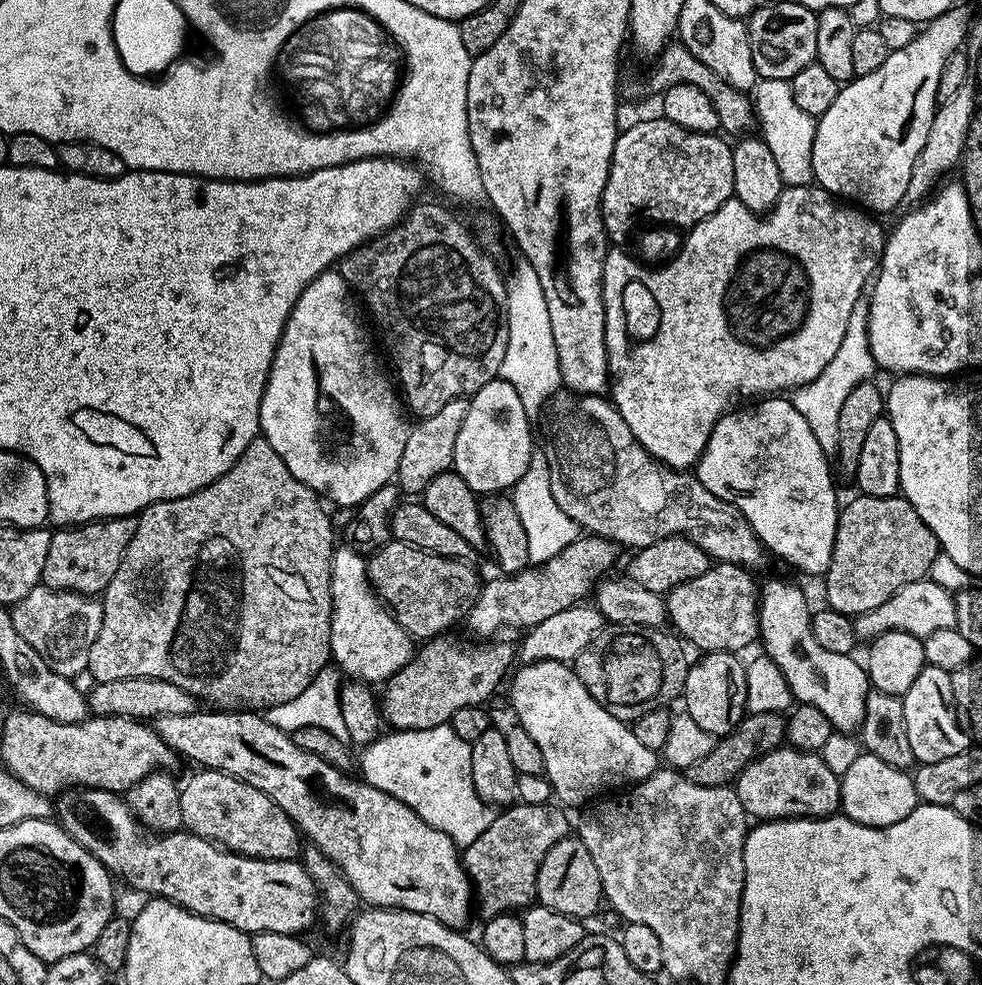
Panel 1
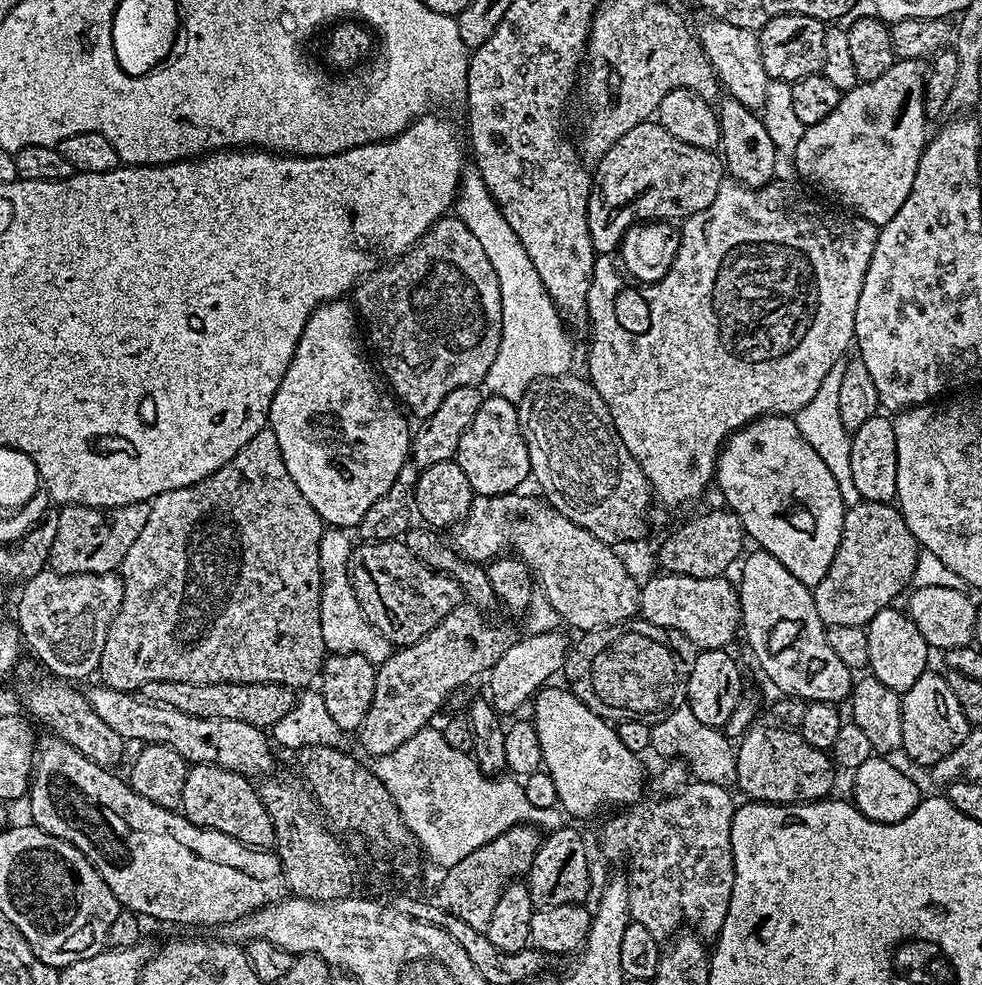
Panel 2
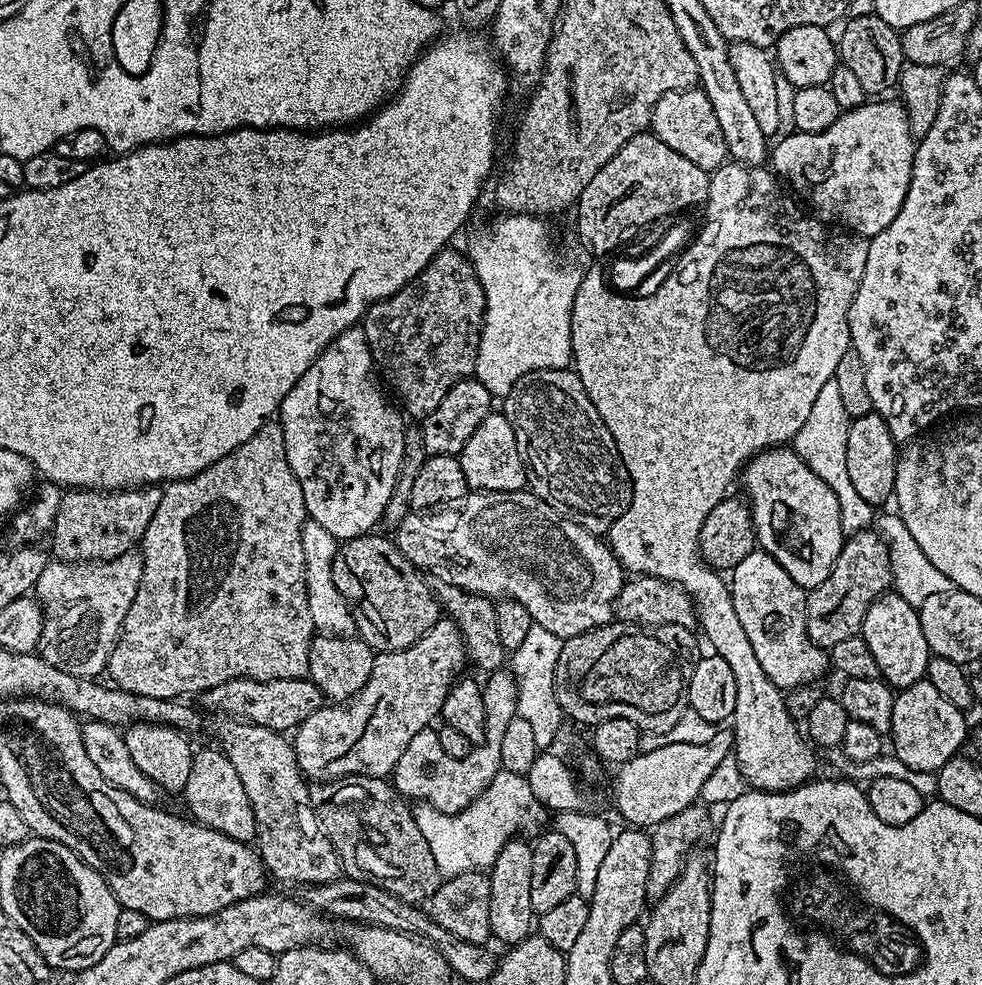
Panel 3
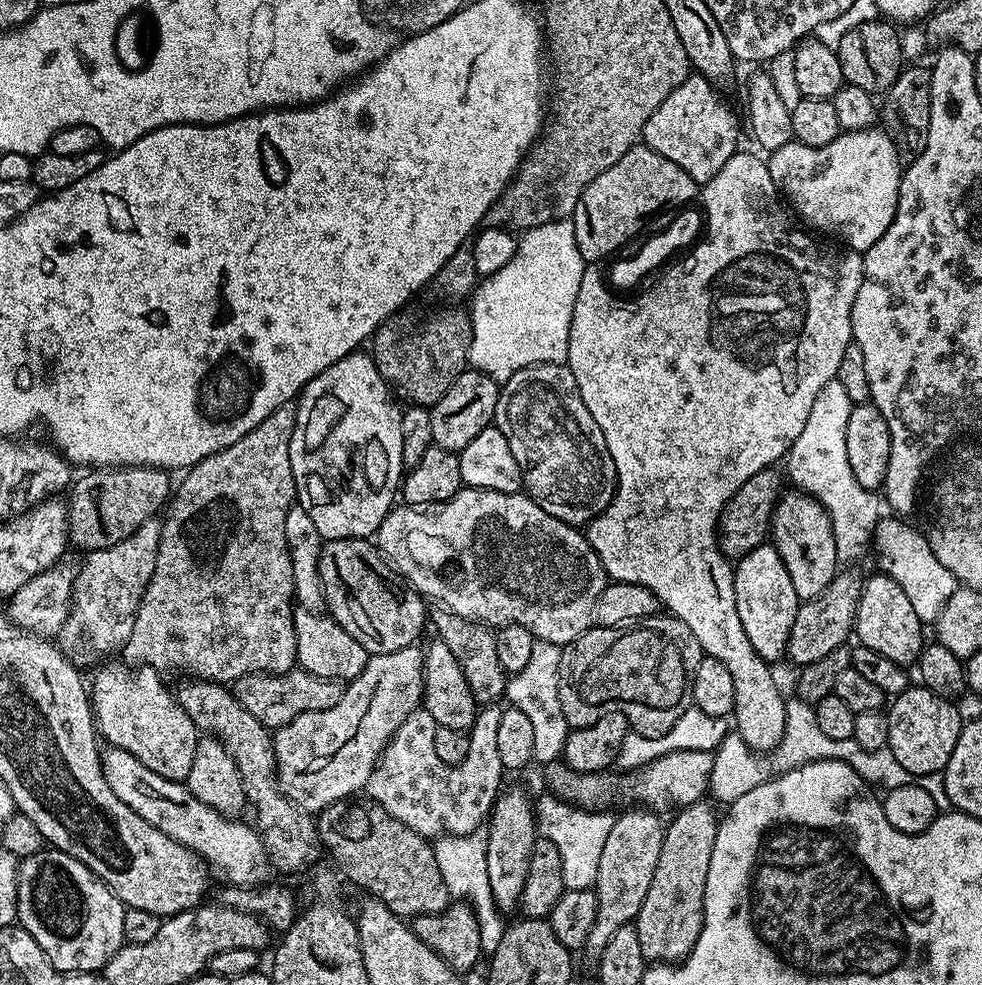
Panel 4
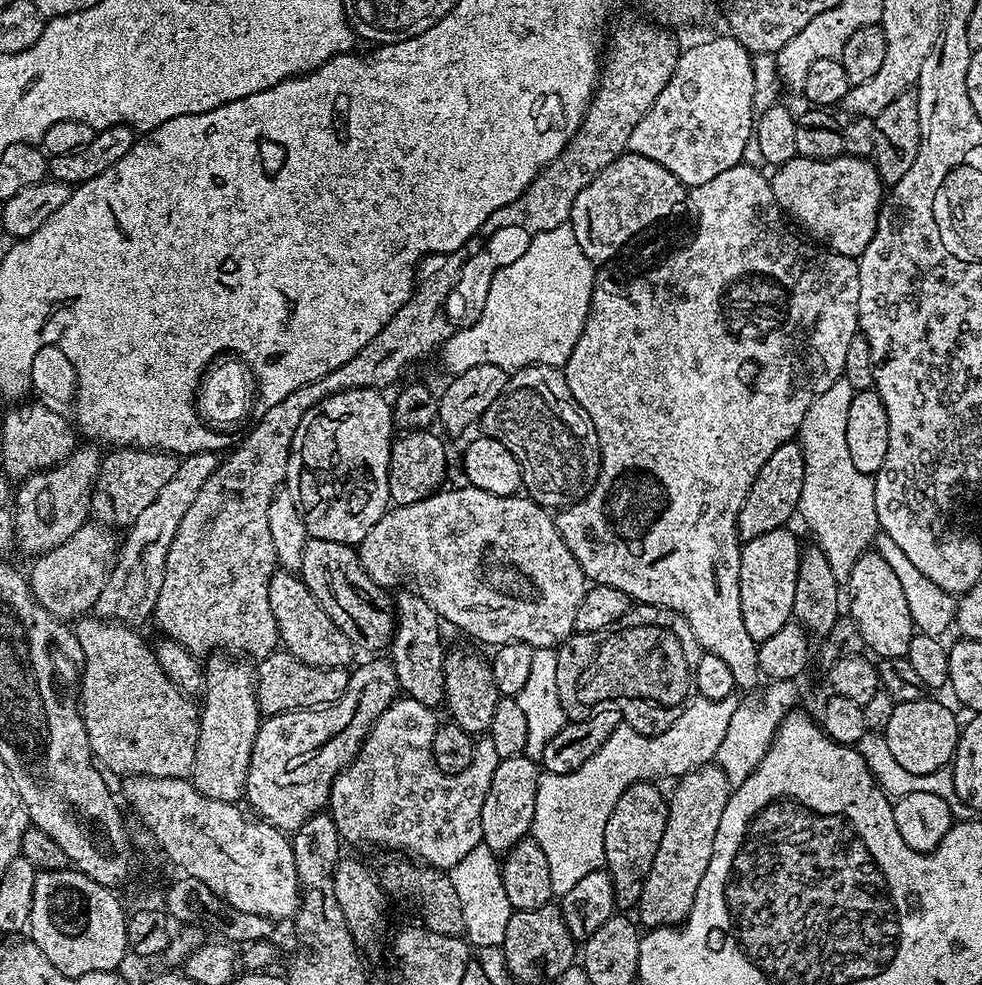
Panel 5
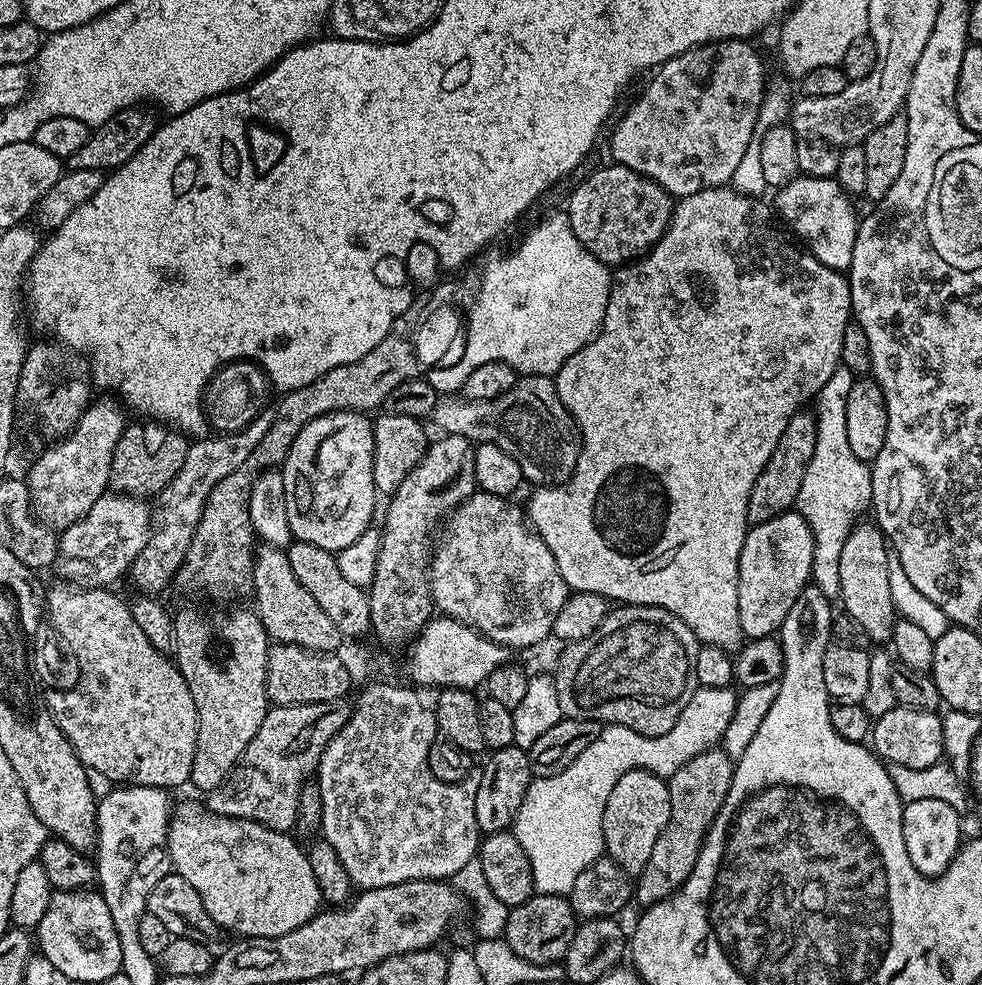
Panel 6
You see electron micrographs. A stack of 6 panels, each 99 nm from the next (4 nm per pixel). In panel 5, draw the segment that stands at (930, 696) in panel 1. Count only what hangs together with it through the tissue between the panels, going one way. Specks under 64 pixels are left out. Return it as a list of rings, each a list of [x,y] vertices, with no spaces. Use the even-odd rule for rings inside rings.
[[[925,698],[897,704],[883,735],[895,761],[903,769],[910,770],[911,774],[926,775],[951,765],[961,727],[961,721],[956,721],[955,714],[946,705]]]

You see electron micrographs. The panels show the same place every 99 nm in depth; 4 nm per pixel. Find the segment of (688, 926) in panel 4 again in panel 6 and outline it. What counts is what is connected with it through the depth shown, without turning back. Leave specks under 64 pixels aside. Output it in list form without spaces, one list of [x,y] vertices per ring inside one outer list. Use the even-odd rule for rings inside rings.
[[[717,746],[690,758],[686,766],[678,766],[676,773],[667,777],[670,822],[666,822],[666,830],[662,830],[662,834],[658,834],[658,842],[654,842],[654,851],[646,861],[646,870],[635,877],[634,900],[637,905],[662,902],[668,896],[673,896],[686,882],[686,878],[690,878],[690,870],[694,870],[694,862],[698,862],[702,842],[718,810],[722,810],[722,802],[726,802],[735,769],[733,757],[727,756],[723,747]]]

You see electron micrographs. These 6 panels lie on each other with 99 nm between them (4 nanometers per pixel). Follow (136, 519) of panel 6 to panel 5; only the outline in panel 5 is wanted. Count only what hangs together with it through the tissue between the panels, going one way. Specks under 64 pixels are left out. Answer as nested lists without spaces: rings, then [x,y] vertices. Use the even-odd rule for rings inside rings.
[[[95,522],[84,524],[62,546],[43,552],[32,563],[30,587],[32,597],[55,619],[70,620],[89,613],[96,605],[102,586],[108,578],[111,565],[118,551],[118,536],[113,529]]]

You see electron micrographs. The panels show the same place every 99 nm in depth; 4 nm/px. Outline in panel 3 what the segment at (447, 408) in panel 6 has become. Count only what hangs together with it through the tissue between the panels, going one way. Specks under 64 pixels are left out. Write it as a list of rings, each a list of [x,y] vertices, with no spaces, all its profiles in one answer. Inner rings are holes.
[[[568,368],[534,370],[514,382],[502,404],[505,418],[514,426],[514,438],[524,458],[527,487],[587,532],[607,533],[608,527],[620,516],[622,502],[630,495],[630,481],[627,470],[621,465],[614,438],[610,430],[606,430],[606,422],[598,418],[598,410],[594,410],[594,402],[590,402],[575,371]]]

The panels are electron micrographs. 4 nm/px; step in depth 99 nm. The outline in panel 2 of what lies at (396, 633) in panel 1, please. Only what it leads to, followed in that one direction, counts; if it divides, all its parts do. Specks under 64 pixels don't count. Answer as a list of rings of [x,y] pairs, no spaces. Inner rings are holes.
[[[325,527],[318,546],[320,567],[320,617],[322,618],[322,642],[329,653],[360,654],[370,663],[380,665],[392,655],[394,645],[371,624],[362,610],[352,585],[350,565],[354,540],[345,529]]]

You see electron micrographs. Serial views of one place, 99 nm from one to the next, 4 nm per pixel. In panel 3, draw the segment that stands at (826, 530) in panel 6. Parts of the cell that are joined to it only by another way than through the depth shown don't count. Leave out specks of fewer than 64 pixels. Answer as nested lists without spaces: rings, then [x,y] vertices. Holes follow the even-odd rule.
[[[833,379],[822,386],[822,391],[810,409],[810,415],[806,422],[802,422],[802,430],[798,430],[794,441],[794,451],[802,458],[802,462],[806,462],[806,466],[810,466],[810,470],[814,470],[814,474],[818,474],[818,478],[822,478],[822,482],[834,490],[834,498],[838,498],[842,530],[846,534],[871,529],[874,524],[873,504],[866,502],[866,498],[854,490],[850,474],[846,474],[846,434],[849,423],[850,417],[842,406],[842,397],[838,395],[838,382]]]

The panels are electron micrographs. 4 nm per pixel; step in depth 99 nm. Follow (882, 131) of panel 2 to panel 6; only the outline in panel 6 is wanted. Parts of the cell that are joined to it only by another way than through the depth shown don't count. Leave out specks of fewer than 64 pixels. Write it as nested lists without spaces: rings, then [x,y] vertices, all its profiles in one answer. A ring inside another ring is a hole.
[[[801,174],[793,178],[785,188],[779,189],[775,196],[774,208],[779,219],[785,225],[788,223],[801,236],[799,239],[803,247],[811,252],[814,258],[818,258],[822,266],[830,266],[834,270],[847,273],[850,258],[854,258],[858,215],[856,216],[850,204],[851,197],[840,185],[839,180],[830,176],[814,178]]]

